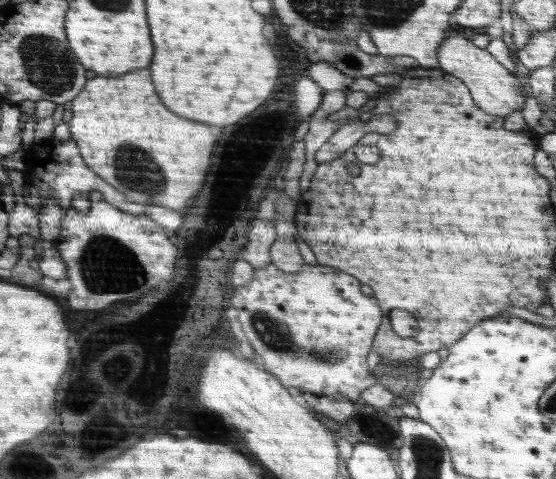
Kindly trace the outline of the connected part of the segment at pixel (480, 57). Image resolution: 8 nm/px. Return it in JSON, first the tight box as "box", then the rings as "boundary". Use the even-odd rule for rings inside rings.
{"box":[436,31,526,116],"boundary":[[[460,31],[448,33],[444,43],[436,50],[436,59],[446,73],[451,73],[466,83],[480,109],[498,116],[509,116],[513,111],[522,111],[526,97],[516,76],[486,48],[481,49],[472,44]]]}

